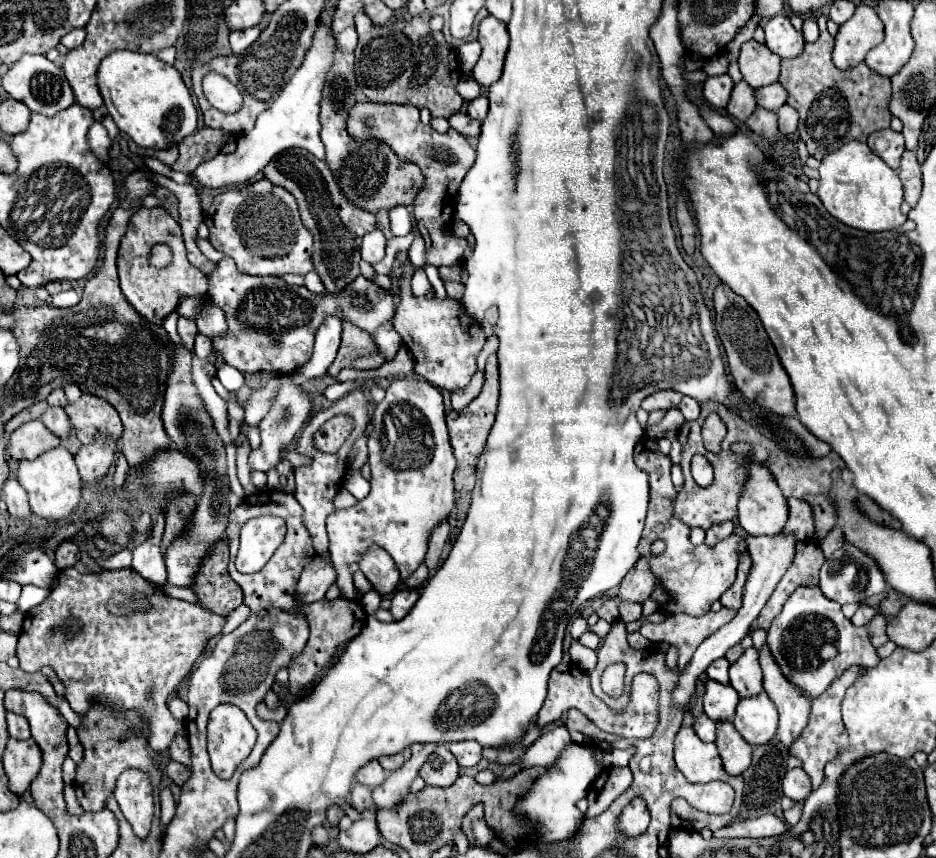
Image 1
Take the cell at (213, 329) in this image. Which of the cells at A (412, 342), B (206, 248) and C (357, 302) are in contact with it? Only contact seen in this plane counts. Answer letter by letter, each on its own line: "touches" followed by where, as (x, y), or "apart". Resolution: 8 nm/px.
A: apart
B: apart
C: touches (224, 314)

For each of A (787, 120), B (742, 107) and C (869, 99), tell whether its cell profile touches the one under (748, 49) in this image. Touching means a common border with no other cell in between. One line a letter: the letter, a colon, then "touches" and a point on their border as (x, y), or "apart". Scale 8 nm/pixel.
A: apart
B: touches (748, 84)
C: touches (780, 70)

